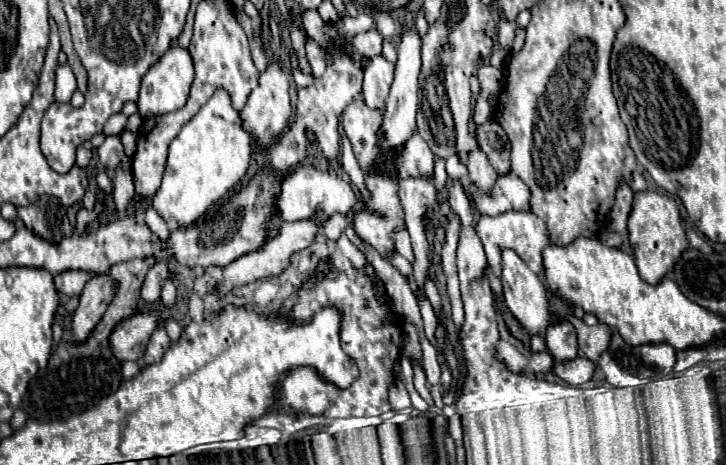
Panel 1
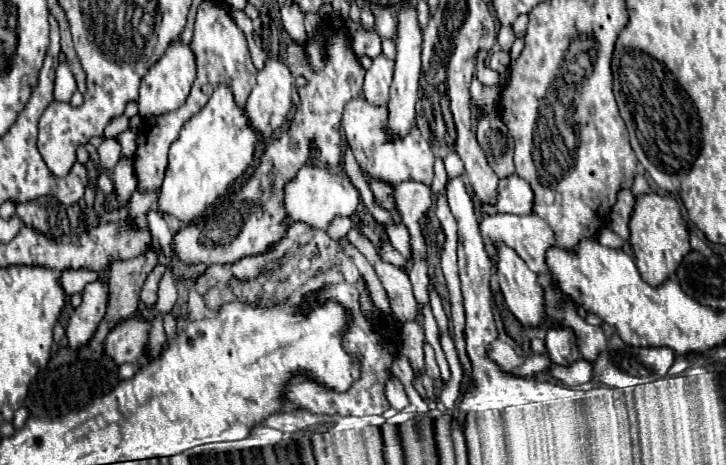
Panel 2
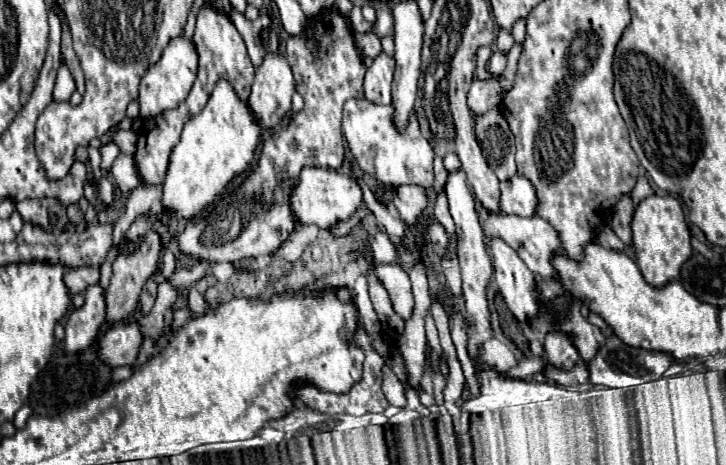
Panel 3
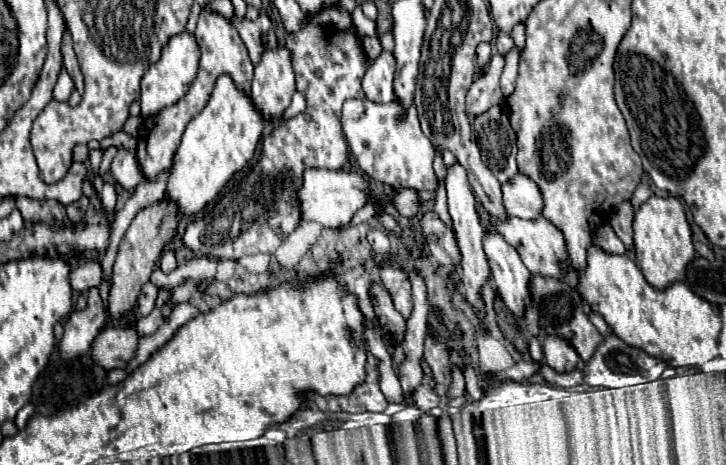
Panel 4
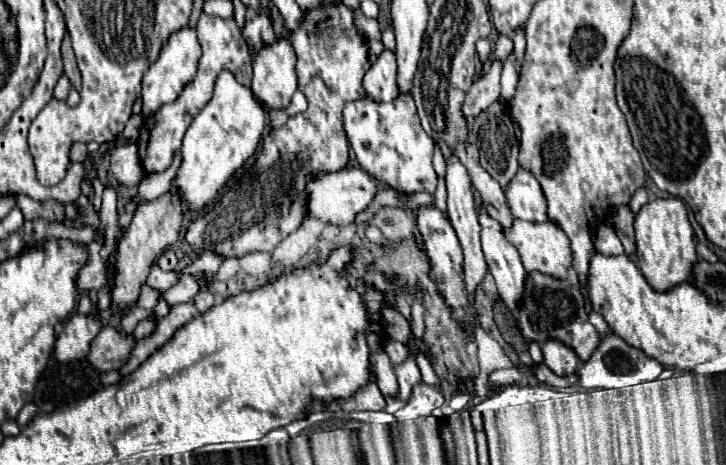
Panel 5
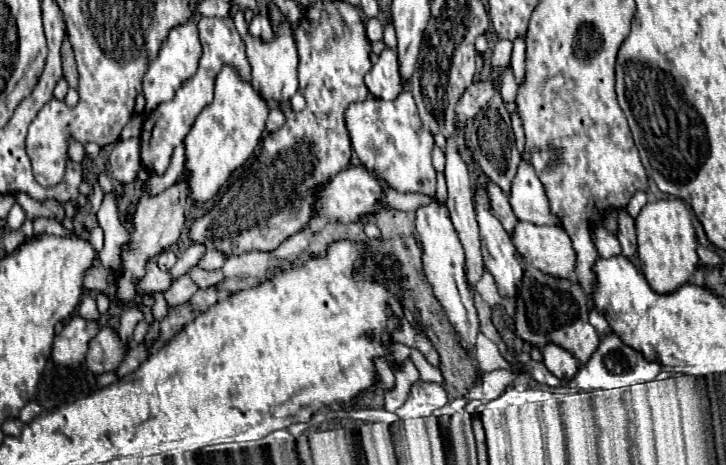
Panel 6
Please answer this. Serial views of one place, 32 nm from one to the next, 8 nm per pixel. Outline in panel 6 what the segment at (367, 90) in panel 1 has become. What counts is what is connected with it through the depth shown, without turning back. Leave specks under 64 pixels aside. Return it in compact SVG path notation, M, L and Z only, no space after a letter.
M386 48L372 70L366 74L364 84L374 98L394 100L402 92L402 78L398 72L398 54L396 50Z

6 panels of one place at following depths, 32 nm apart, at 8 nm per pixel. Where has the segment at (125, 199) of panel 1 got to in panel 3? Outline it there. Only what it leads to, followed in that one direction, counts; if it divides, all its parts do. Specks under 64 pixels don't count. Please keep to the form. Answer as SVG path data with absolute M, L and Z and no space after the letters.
M120 154L112 166L112 176L114 176L114 184L122 194L130 194L136 186L140 186L140 176L136 172L134 156Z

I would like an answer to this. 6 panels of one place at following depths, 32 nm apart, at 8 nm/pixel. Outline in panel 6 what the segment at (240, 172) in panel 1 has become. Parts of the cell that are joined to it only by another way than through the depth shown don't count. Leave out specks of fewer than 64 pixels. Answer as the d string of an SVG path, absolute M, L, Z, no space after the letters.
M230 66L222 68L216 76L214 100L198 114L190 132L184 138L186 160L184 160L184 180L188 180L188 196L196 206L208 202L216 196L230 174L240 168L256 150L262 130L268 118L268 102L252 90L248 82L242 82Z

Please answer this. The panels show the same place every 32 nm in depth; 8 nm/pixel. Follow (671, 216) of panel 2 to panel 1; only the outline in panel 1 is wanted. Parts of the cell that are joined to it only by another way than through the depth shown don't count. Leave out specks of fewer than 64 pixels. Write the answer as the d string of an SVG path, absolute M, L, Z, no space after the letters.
M650 190L636 192L632 212L628 218L628 240L634 250L634 260L640 270L640 276L648 284L658 284L660 278L672 270L676 258L688 248L688 240L680 222L676 200Z

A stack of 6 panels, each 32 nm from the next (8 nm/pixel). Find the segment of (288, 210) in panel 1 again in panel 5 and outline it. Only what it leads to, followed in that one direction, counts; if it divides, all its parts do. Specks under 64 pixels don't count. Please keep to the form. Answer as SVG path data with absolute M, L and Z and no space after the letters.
M344 168L340 172L320 172L320 176L312 176L304 194L308 200L308 218L322 220L324 224L348 226L354 222L354 216L374 200L376 186L372 176L368 176L362 168Z

